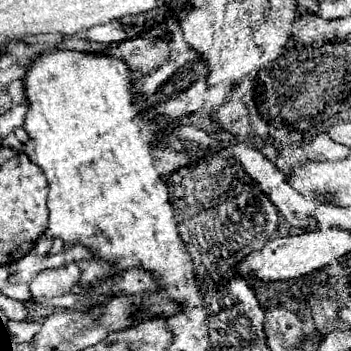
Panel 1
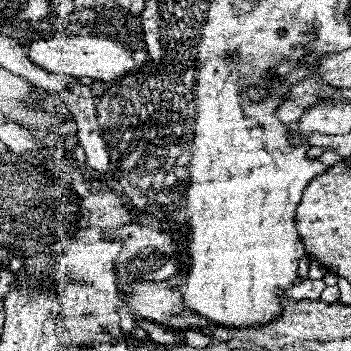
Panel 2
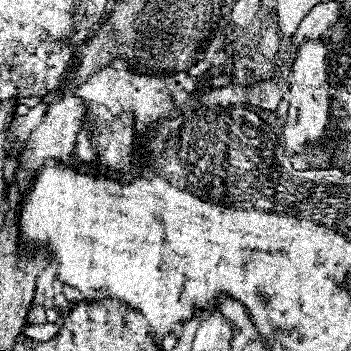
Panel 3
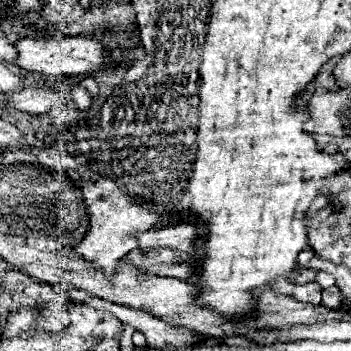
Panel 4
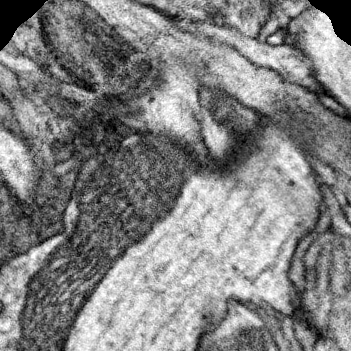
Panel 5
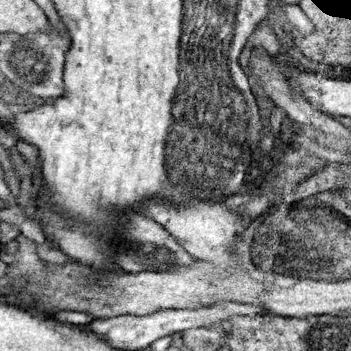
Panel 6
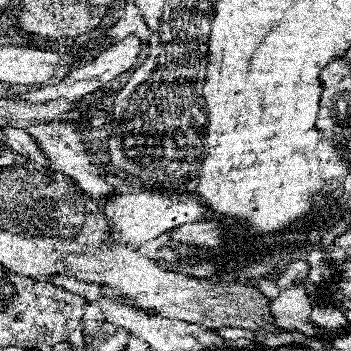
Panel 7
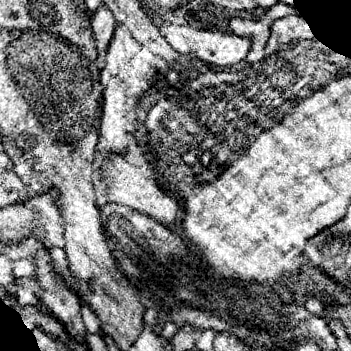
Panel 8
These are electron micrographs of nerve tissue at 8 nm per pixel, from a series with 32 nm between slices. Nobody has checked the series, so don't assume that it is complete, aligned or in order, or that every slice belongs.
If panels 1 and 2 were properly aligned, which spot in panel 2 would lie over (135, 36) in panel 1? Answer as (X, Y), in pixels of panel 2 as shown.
(162, 326)

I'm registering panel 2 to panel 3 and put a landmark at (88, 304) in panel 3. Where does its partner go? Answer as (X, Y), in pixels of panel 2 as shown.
(309, 244)

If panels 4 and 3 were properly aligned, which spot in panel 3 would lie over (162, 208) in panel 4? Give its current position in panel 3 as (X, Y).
(149, 152)

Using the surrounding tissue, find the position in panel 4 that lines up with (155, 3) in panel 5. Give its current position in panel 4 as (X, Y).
(32, 284)

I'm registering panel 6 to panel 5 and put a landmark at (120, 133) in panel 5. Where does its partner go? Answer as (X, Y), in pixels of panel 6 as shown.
(249, 182)

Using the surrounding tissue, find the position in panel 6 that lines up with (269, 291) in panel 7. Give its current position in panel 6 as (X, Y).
(54, 262)

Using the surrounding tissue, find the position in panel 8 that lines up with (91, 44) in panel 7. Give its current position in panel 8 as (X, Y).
(216, 18)

